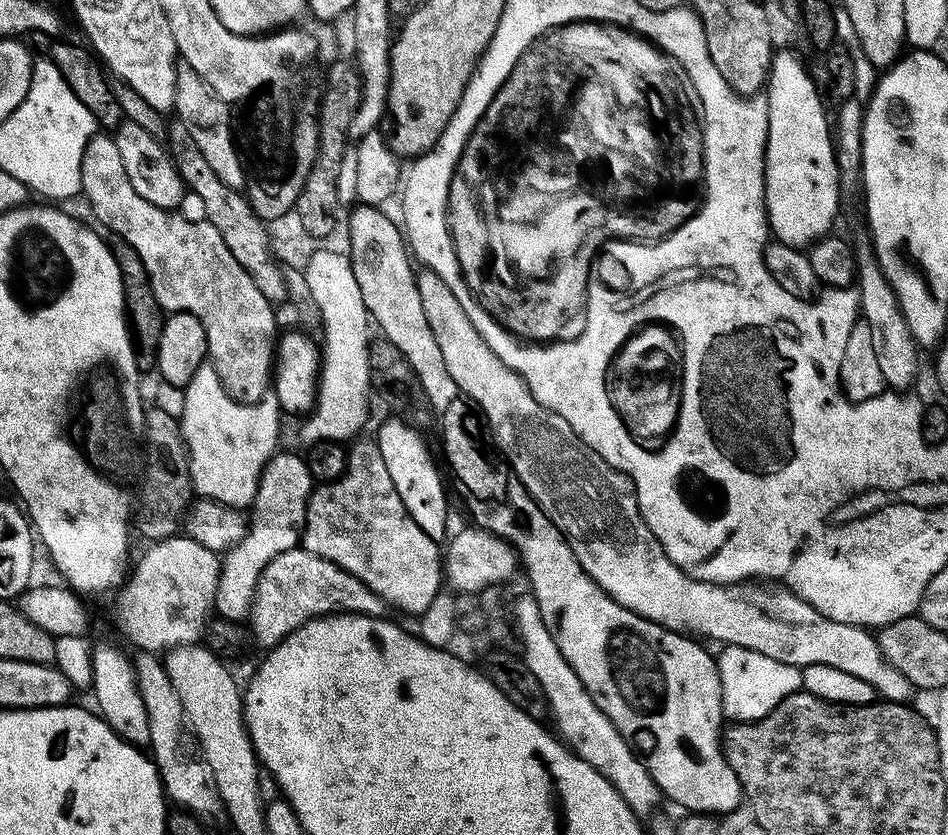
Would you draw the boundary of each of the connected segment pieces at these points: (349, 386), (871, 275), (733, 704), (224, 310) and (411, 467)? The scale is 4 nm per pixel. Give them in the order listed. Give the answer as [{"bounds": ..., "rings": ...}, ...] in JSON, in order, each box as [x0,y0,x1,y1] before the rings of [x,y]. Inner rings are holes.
[{"bounds":[300,248,372,442],"rings":[[[323,248],[314,252],[308,267],[303,270],[313,291],[314,302],[321,311],[324,344],[322,340],[322,367],[316,403],[307,413],[305,420],[308,421],[301,426],[300,436],[307,442],[345,442],[359,437],[360,427],[368,420],[368,396],[372,392],[368,361],[370,317],[362,302],[362,290],[358,290],[358,278],[354,278],[351,259],[343,251],[331,252]]]},{"bounds":[858,251,918,390],"rings":[[[867,251],[858,256],[858,291],[862,320],[870,326],[870,335],[874,337],[874,354],[878,357],[878,366],[882,370],[885,385],[892,390],[904,390],[916,376],[918,345],[902,314],[896,291],[888,285],[880,263],[876,261],[875,251]]]},{"bounds":[718,646,798,722],"rings":[[[731,646],[723,649],[724,657],[721,655],[718,660],[718,667],[722,673],[724,685],[724,715],[732,722],[751,722],[760,720],[765,712],[774,710],[778,702],[787,698],[798,684],[798,670],[789,664],[779,664],[774,658],[768,658],[758,654],[749,648],[733,648]]]},{"bounds":[80,134,278,404],"rings":[[[108,134],[93,136],[86,146],[80,187],[83,199],[92,203],[93,214],[109,228],[107,231],[126,238],[126,242],[138,250],[138,258],[142,258],[148,271],[154,298],[158,298],[165,313],[189,312],[200,319],[206,330],[211,367],[218,374],[227,393],[241,404],[256,404],[263,400],[274,376],[275,345],[278,340],[275,307],[273,301],[268,300],[262,290],[258,290],[258,286],[254,286],[254,278],[242,270],[238,258],[230,254],[226,242],[222,242],[222,234],[218,234],[218,230],[214,230],[212,223],[206,219],[187,220],[139,196],[130,184],[130,178],[126,176],[126,166],[118,154],[115,139]]]},{"bounds":[374,418,449,541],"rings":[[[403,418],[395,419],[386,421],[374,433],[376,445],[382,454],[382,462],[386,462],[386,471],[394,481],[394,490],[398,490],[398,498],[402,498],[402,506],[406,506],[410,518],[414,518],[414,522],[422,526],[422,530],[430,539],[443,541],[449,535],[448,492],[444,489],[440,468],[436,465],[427,442],[420,437],[423,435],[409,421]]]}]

